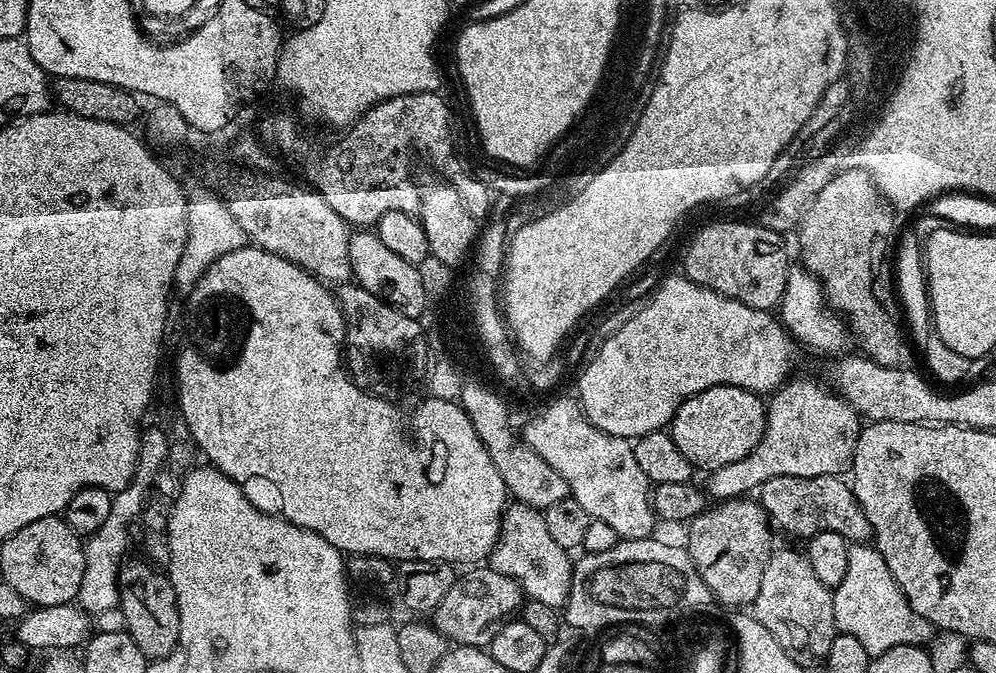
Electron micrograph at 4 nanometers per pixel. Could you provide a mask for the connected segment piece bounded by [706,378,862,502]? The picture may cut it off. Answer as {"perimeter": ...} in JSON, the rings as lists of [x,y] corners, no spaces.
{"perimeter":[[[789,379],[771,393],[766,404],[768,421],[764,437],[746,454],[746,458],[738,458],[738,462],[730,462],[730,466],[711,469],[707,473],[706,492],[713,501],[734,500],[755,493],[770,478],[818,478],[819,476],[840,476],[851,465],[852,455],[860,437],[861,417],[839,396],[827,383],[819,384],[816,380]]]}

